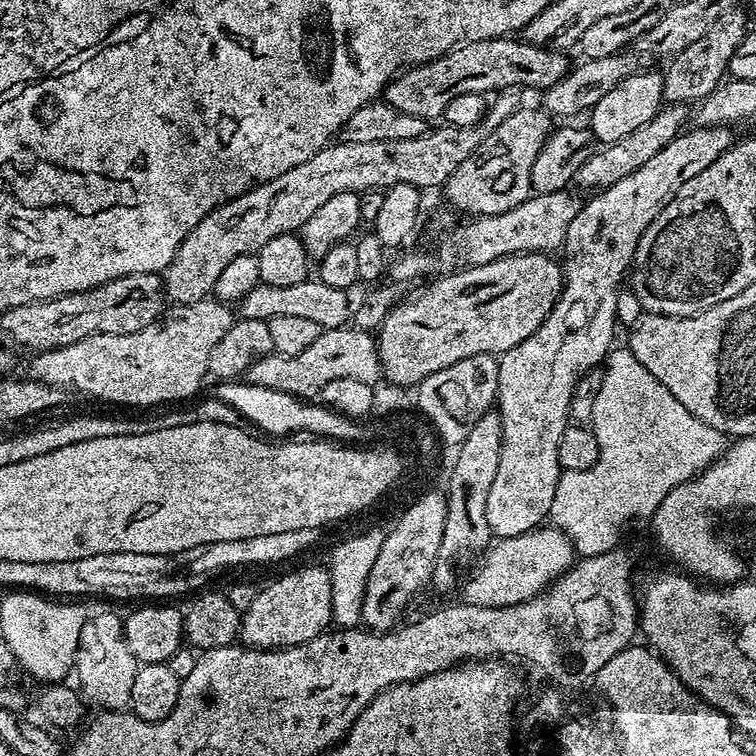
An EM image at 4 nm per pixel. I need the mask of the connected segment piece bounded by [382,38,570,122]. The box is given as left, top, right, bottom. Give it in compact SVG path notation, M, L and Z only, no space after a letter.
M523 38L479 40L459 44L438 58L425 64L405 68L384 87L385 104L402 110L402 114L414 114L429 122L443 117L450 101L462 94L499 94L520 88L545 90L554 86L570 71L570 63L563 51L527 44Z

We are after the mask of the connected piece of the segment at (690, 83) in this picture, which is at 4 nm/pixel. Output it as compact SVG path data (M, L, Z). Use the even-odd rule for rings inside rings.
M731 8L717 18L714 23L706 29L702 38L697 38L691 46L686 46L677 56L667 61L668 69L663 69L664 77L664 104L686 104L693 105L701 102L712 91L719 87L722 81L729 75L729 64L731 56L738 46L742 45L743 38L750 31L750 24L743 16L740 8Z

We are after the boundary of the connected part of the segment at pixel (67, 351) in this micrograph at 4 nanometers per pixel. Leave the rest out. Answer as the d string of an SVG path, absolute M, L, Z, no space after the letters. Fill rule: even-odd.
M209 298L207 300L199 300L193 304L177 304L169 307L159 320L155 320L150 326L146 326L146 330L138 330L134 334L94 334L82 338L78 342L74 342L70 346L62 346L61 348L51 348L48 352L42 352L31 357L32 365L29 366L27 375L33 380L49 384L55 388L63 388L76 392L85 392L88 396L93 396L96 400L105 400L108 404L164 404L167 400L184 400L187 396L192 396L200 388L200 383L206 380L208 376L208 363L210 362L210 350L214 350L214 346L226 335L226 330L230 330L234 319L234 312L229 305L223 300Z

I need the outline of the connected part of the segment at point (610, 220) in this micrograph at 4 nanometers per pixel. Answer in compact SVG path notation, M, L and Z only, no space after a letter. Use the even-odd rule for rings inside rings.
M692 127L681 131L669 144L662 146L662 150L658 150L658 154L650 158L650 162L638 166L634 174L618 178L618 182L610 187L599 189L593 195L596 196L593 200L585 199L581 203L578 214L574 214L574 222L570 222L570 230L566 230L562 249L564 289L560 292L554 310L544 319L544 324L534 330L530 338L526 338L526 342L518 342L518 346L499 357L495 403L502 422L502 458L498 460L494 486L490 486L490 495L486 498L486 522L490 522L493 537L514 538L518 534L535 532L549 519L554 490L562 471L558 448L563 432L570 425L568 416L570 417L572 400L581 380L592 372L591 368L599 369L607 361L609 352L613 351L617 343L618 296L629 275L632 261L636 258L638 242L646 226L650 226L650 222L658 218L658 214L673 200L678 190L682 190L682 186L690 182L690 178L698 178L698 174L702 174L706 166L718 162L721 154L734 143L731 127Z

